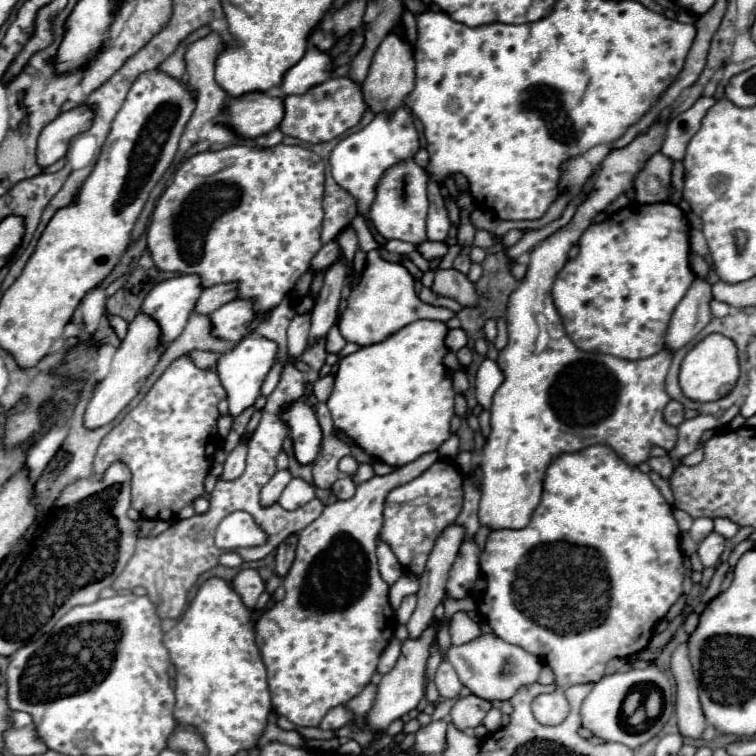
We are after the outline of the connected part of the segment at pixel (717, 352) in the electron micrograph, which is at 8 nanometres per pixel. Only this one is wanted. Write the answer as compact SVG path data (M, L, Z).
M708 335L702 339L682 361L680 367L680 387L682 393L692 401L718 401L724 395L728 395L738 381L738 351L734 347L732 339L726 339L724 335Z

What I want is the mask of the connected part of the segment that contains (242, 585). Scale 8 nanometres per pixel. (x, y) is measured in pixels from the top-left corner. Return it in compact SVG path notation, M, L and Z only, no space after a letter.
M242 569L242 571L234 577L232 587L234 587L234 591L242 597L244 605L246 605L248 609L254 609L260 593L264 591L264 581L260 579L260 575L258 575L256 569Z

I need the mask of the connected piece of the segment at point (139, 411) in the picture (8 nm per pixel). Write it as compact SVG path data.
M188 355L174 359L146 393L146 397L102 439L94 459L94 477L98 479L98 475L102 475L102 471L114 463L114 459L126 463L132 471L132 507L142 515L142 519L172 521L180 509L192 505L204 495L204 479L210 473L212 457L220 441L220 437L216 437L216 419L220 417L218 401L224 397L226 391L214 371L194 367Z

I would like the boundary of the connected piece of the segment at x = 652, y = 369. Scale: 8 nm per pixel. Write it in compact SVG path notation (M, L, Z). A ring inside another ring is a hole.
M658 121L654 123L646 133L638 135L630 147L622 147L618 151L610 151L604 161L600 163L600 171L598 177L594 179L592 187L594 191L590 193L590 197L578 207L574 219L570 221L568 227L556 231L554 235L550 235L548 239L544 239L540 245L534 247L534 251L530 253L530 269L524 277L524 281L518 285L518 289L510 295L510 303L508 303L508 313L506 313L506 323L508 323L508 345L506 349L500 351L498 355L498 365L502 369L502 373L506 375L506 381L498 387L496 395L494 395L494 403L492 403L492 433L482 449L482 499L480 499L480 509L478 509L478 519L480 525L490 527L492 531L496 529L522 529L528 525L532 511L536 509L536 505L540 503L540 495L542 495L542 481L546 475L548 465L560 457L562 453L578 453L590 445L608 445L610 449L616 451L616 455L620 459L626 459L626 463L630 465L638 465L642 461L646 461L650 457L650 449L660 445L666 451L670 451L676 445L676 435L678 429L668 425L662 417L662 411L666 407L666 403L670 401L670 397L664 391L664 379L670 367L670 359L672 353L662 349L660 353L648 357L648 359L638 359L638 361L628 361L628 359L620 359L614 355L604 355L604 353L586 353L574 347L574 343L570 341L570 337L564 333L562 327L562 319L552 303L552 295L550 295L550 287L554 283L554 275L558 275L558 271L564 267L566 259L568 259L568 251L572 245L578 243L580 235L584 233L584 229L592 223L592 219L604 211L618 195L626 193L632 187L632 179L634 175L640 171L640 167L654 155L660 151L662 141L664 141L664 133L666 133L666 123ZM542 313L548 321L548 333L550 333L550 345L548 351L560 351L560 353L534 353L534 341L538 335L538 325L536 325L536 315Z

